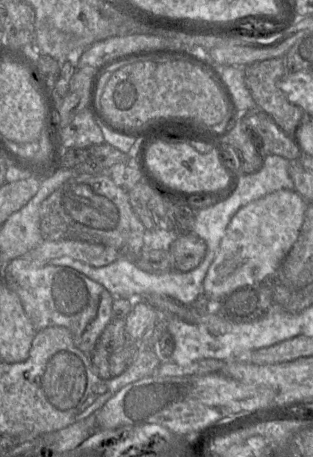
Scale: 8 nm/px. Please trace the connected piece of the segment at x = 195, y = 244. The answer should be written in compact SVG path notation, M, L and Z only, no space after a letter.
M192 231L184 232L173 241L169 251L174 260L174 270L188 272L201 264L207 253L207 245Z

